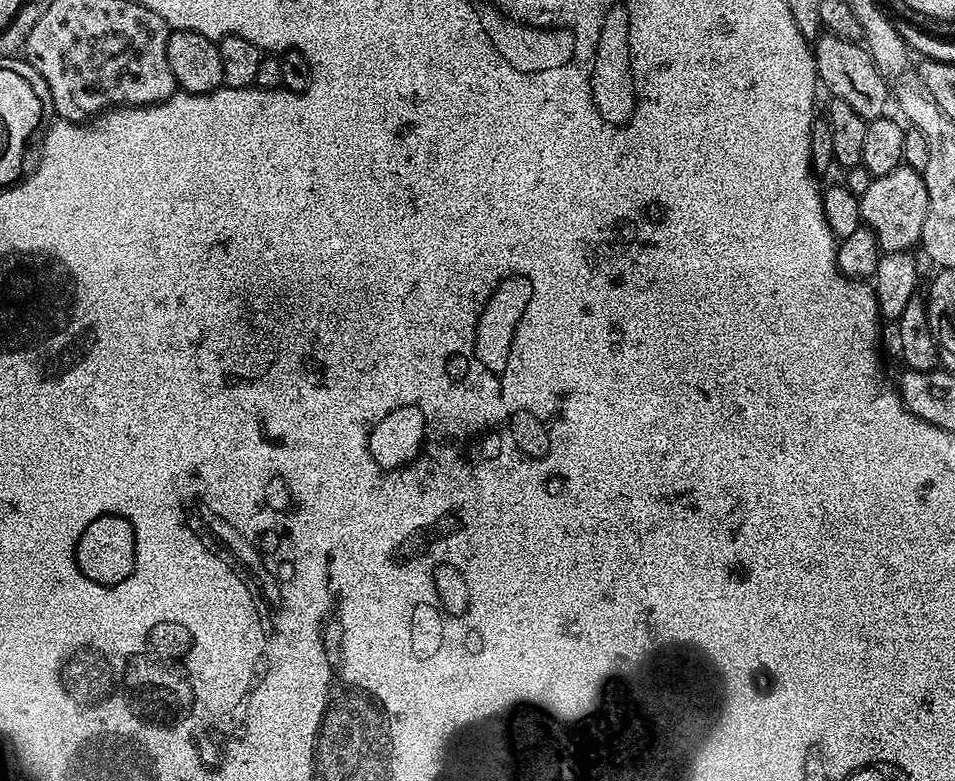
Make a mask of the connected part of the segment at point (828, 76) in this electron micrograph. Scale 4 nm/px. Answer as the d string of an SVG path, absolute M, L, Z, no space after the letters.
M826 32L818 36L813 45L817 81L830 92L833 99L847 102L864 120L876 120L885 113L890 100L887 79L877 70L867 47L857 41L846 41Z

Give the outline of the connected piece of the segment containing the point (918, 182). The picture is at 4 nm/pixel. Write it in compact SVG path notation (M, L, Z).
M907 166L890 170L890 174L873 178L870 190L866 190L859 201L861 221L875 234L881 253L907 252L919 245L928 209L926 182L921 173Z

